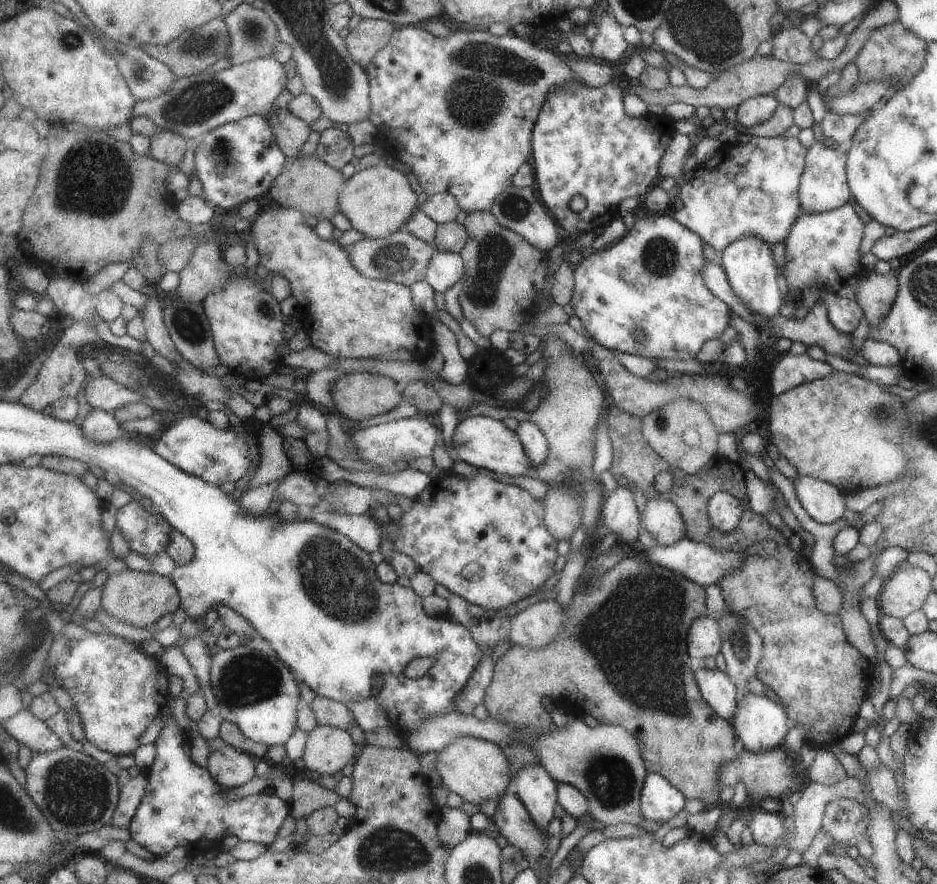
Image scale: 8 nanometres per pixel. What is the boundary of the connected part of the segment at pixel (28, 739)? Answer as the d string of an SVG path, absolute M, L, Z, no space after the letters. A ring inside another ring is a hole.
M29 709L21 710L1 724L11 737L27 746L33 754L51 752L64 746L64 742L49 725L34 717Z

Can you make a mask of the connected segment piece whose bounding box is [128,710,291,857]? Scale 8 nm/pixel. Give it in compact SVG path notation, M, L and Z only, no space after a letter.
M163 710L161 715L164 716L166 725L161 736L154 743L157 749L157 758L154 766L148 771L150 781L147 792L128 828L132 838L157 857L165 856L167 852L171 852L179 846L182 846L191 857L195 857L199 855L201 842L223 840L223 836L227 836L227 834L236 836L241 841L253 841L269 846L275 840L283 820L287 818L287 814L291 813L289 803L281 800L272 790L262 790L254 795L229 799L224 793L223 789L225 788L213 778L210 770L207 767L199 766L191 758L191 744L181 746L181 740L191 740L188 733L183 732L177 723L168 718L170 715L168 711Z

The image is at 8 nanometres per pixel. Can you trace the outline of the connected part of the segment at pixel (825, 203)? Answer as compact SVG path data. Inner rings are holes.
M816 139L809 148L806 148L804 169L802 170L798 184L798 201L801 211L818 213L828 211L851 198L845 174L846 151L845 147L837 147L823 139Z

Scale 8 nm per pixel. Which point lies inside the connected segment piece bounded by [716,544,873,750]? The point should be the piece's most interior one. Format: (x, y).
(821, 680)

